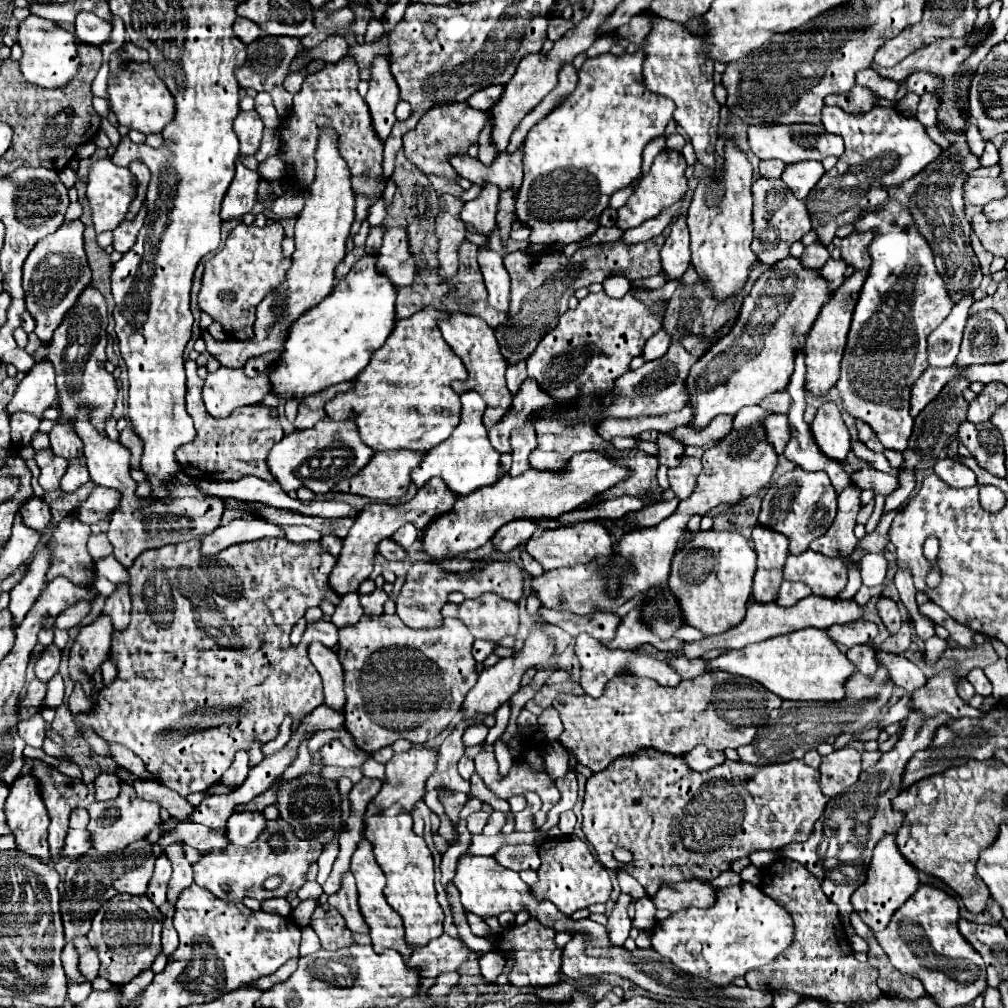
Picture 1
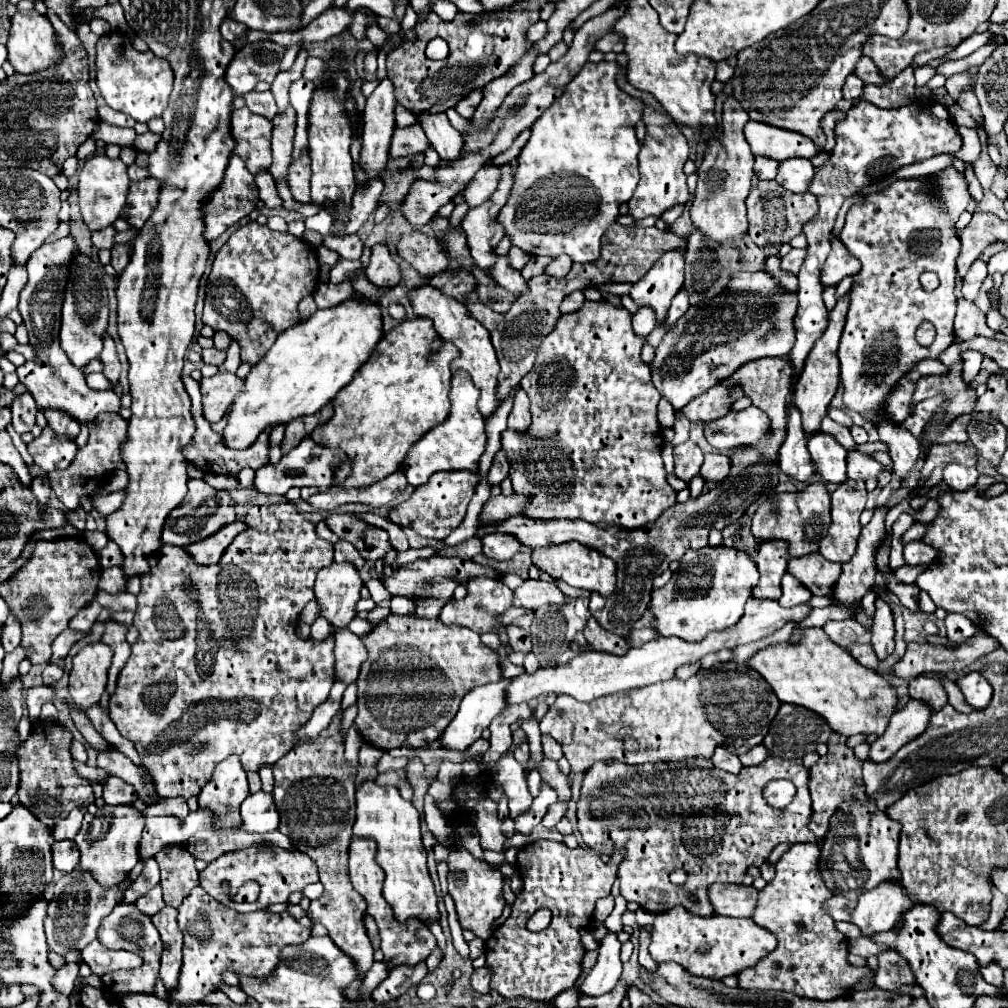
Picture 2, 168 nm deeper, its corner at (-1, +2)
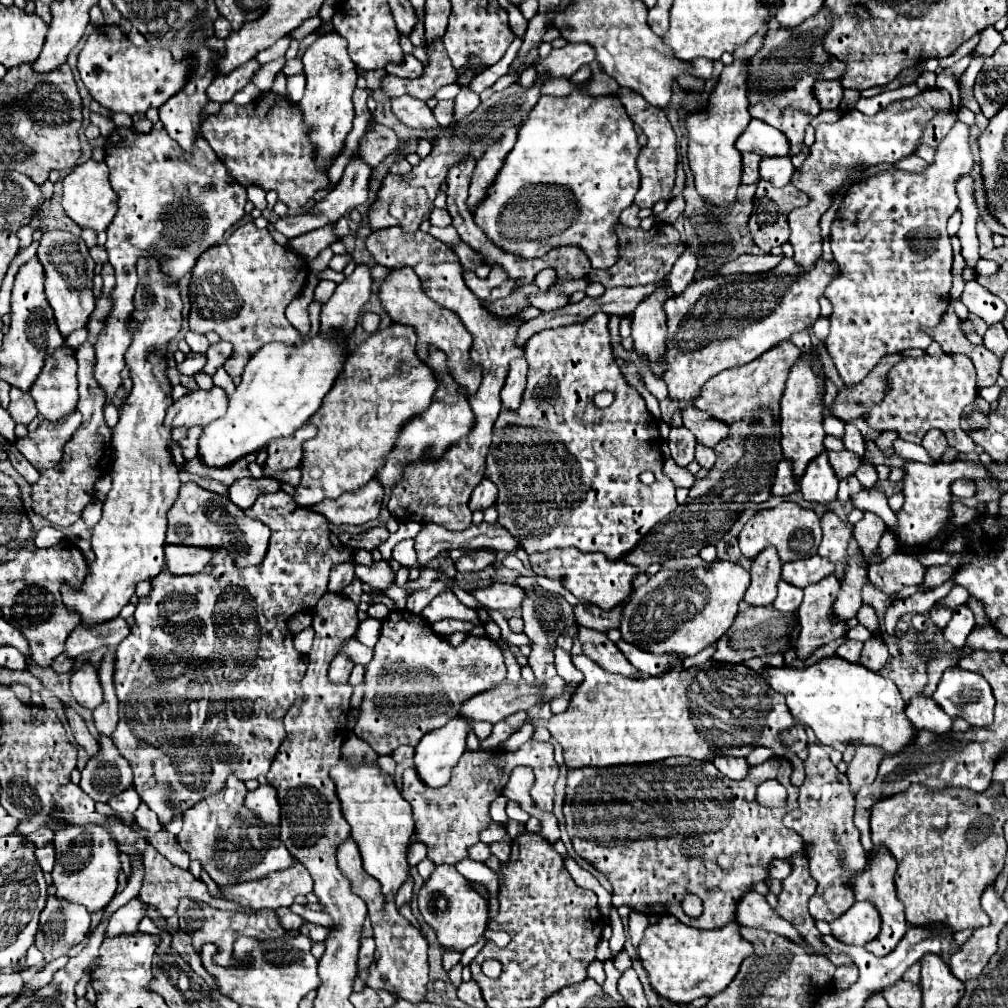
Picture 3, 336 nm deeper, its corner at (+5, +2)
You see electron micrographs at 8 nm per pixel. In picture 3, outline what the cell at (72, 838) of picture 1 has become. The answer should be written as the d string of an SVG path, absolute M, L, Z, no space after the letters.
M45 845L45 847L37 849L35 855L39 859L39 865L41 865L43 873L51 873L51 869L55 865L55 847L53 845Z

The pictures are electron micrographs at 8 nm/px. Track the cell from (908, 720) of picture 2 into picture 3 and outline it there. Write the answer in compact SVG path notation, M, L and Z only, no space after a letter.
M857 745L855 757L847 769L847 777L849 777L853 793L857 793L859 787L875 781L881 757L883 753L879 753L879 749L875 749L873 745Z

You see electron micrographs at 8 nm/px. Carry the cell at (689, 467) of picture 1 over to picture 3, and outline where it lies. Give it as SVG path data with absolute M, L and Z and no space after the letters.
M671 429L669 437L667 437L669 449L671 449L671 457L679 467L687 467L693 461L693 453L695 453L695 437L691 431L687 429Z

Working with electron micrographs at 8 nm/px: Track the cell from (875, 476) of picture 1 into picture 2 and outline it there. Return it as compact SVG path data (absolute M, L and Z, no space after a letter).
M849 451L847 453L847 477L849 479L867 479L867 477L877 477L881 473L881 465L865 453Z

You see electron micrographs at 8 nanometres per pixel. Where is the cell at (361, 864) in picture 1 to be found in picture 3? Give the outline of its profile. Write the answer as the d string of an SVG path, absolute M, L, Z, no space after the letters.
M347 839L339 845L337 849L337 863L341 873L349 879L351 883L351 891L355 895L359 895L367 909L369 909L369 919L373 923L373 931L375 931L375 963L373 967L369 967L369 981L367 987L371 989L387 989L391 993L395 993L401 999L407 999L411 1003L419 1003L423 1001L425 995L425 985L429 981L427 973L429 973L429 963L427 963L427 941L421 935L421 931L413 925L409 925L405 919L397 919L393 913L389 915L385 911L385 899L381 895L379 889L379 881L375 881L371 875L363 873L363 861L359 857L359 849L355 845L355 841Z

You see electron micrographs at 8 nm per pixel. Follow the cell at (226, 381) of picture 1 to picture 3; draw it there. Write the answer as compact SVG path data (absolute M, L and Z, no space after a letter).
M213 387L209 391L193 391L179 401L175 401L165 417L165 425L169 427L193 427L193 425L209 425L219 419L227 411L227 393L221 387Z

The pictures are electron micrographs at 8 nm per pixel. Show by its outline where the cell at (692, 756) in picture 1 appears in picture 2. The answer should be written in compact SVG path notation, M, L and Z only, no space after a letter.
M717 747L717 751L715 751L715 755L711 757L711 761L713 761L713 765L717 765L717 769L723 769L723 771L727 771L727 773L735 773L735 775L737 775L737 773L743 769L739 757L737 757L735 753L727 751L725 747Z

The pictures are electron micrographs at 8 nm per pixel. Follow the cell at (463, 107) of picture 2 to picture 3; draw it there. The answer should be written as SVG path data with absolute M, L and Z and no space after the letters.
M439 101L437 107L433 109L433 115L441 127L447 127L453 123L453 111L455 111L453 101Z

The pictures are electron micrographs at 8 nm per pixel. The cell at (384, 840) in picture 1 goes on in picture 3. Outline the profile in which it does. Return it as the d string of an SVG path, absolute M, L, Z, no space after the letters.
M339 761L331 769L331 779L337 785L343 815L351 825L351 837L359 845L363 857L363 869L371 877L377 877L377 881L381 883L381 893L385 897L391 893L395 895L399 887L407 881L411 871L411 865L407 863L409 841L415 831L411 805L403 799L393 781L379 771L377 765L361 765L349 769L345 761Z

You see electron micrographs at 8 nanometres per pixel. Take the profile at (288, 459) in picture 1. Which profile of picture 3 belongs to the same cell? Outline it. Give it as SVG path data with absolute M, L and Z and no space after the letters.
M245 477L245 479L239 479L235 485L229 487L229 499L241 507L241 509L247 509L253 505L253 501L263 495L263 493L275 493L279 491L281 487L263 487L263 477L261 479L255 479L255 477Z

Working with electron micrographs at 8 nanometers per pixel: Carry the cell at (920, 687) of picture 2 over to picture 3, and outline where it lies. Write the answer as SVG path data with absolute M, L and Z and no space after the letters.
M915 693L911 697L905 713L917 729L929 729L939 735L951 729L951 717L947 717L947 713L943 713L943 709L939 709L939 705L935 705L935 701L923 693Z

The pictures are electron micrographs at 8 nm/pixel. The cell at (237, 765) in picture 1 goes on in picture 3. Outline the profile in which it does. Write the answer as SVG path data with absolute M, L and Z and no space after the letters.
M229 777L219 793L205 797L183 813L183 829L177 837L189 857L199 859L203 863L203 869L217 885L261 879L269 871L287 869L289 865L293 865L291 853L287 851L283 841L279 841L279 827L265 825L253 813L243 809L245 793L247 789L243 781Z

